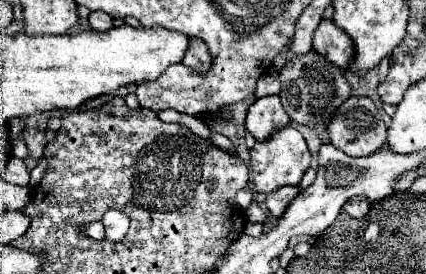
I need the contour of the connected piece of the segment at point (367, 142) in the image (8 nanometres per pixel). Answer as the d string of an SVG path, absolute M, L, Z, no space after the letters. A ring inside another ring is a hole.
M351 96L349 100L345 100L341 104L337 114L331 118L327 132L331 136L331 144L335 148L339 148L341 152L345 152L347 156L371 156L373 152L377 152L385 144L387 126L381 120L379 110L375 108L375 104L369 98Z

